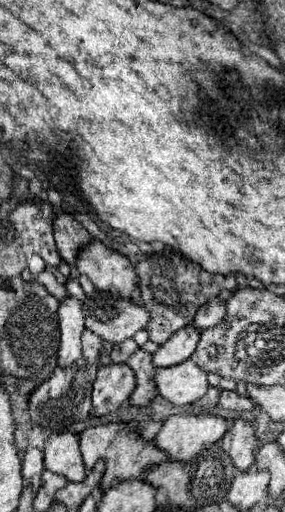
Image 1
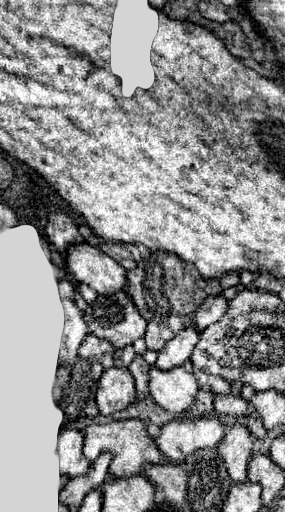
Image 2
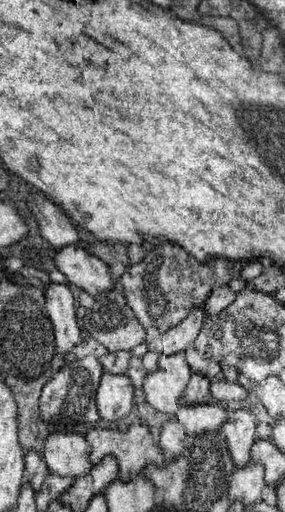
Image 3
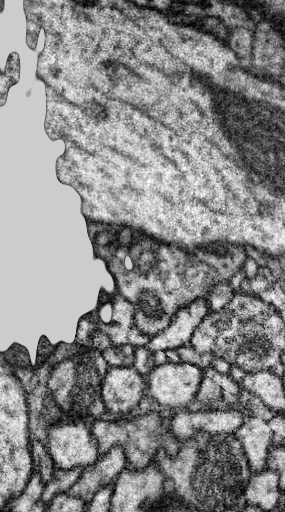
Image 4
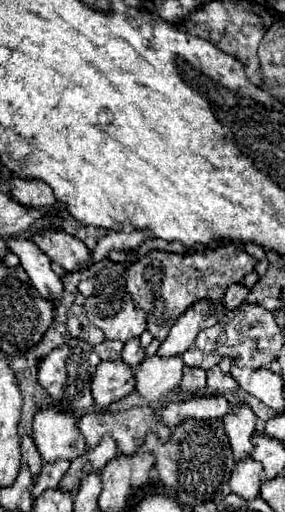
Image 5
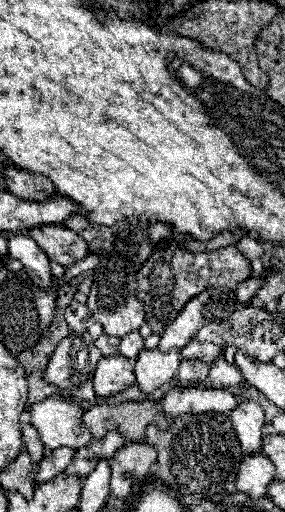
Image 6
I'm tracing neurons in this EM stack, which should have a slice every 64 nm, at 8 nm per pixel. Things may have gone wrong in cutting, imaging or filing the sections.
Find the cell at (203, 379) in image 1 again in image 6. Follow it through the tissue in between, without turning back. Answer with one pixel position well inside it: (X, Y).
(154, 369)

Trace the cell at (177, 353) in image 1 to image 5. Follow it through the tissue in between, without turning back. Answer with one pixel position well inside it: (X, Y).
(182, 338)

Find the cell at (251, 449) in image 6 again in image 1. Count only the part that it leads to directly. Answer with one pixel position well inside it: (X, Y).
(239, 442)

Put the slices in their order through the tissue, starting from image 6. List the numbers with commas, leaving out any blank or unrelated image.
6, 5, 4, 3, 2, 1

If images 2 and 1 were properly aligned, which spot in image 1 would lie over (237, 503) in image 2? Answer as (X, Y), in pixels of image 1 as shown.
(244, 485)

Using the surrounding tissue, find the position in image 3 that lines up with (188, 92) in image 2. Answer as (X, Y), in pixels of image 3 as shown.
(188, 84)

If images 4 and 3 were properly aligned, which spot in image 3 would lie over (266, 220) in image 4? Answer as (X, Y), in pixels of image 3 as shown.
(278, 220)

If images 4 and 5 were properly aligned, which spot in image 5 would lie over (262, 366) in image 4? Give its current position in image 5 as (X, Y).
(261, 371)

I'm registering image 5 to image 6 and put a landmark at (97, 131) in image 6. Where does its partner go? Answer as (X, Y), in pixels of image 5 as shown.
(95, 129)

